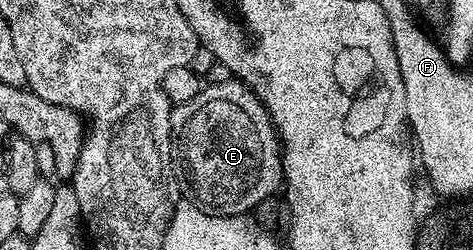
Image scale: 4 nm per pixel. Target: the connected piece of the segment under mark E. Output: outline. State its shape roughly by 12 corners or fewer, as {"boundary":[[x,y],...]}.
{"boundary":[[226,77],[171,109],[190,202],[247,215],[283,178],[271,114]]}

